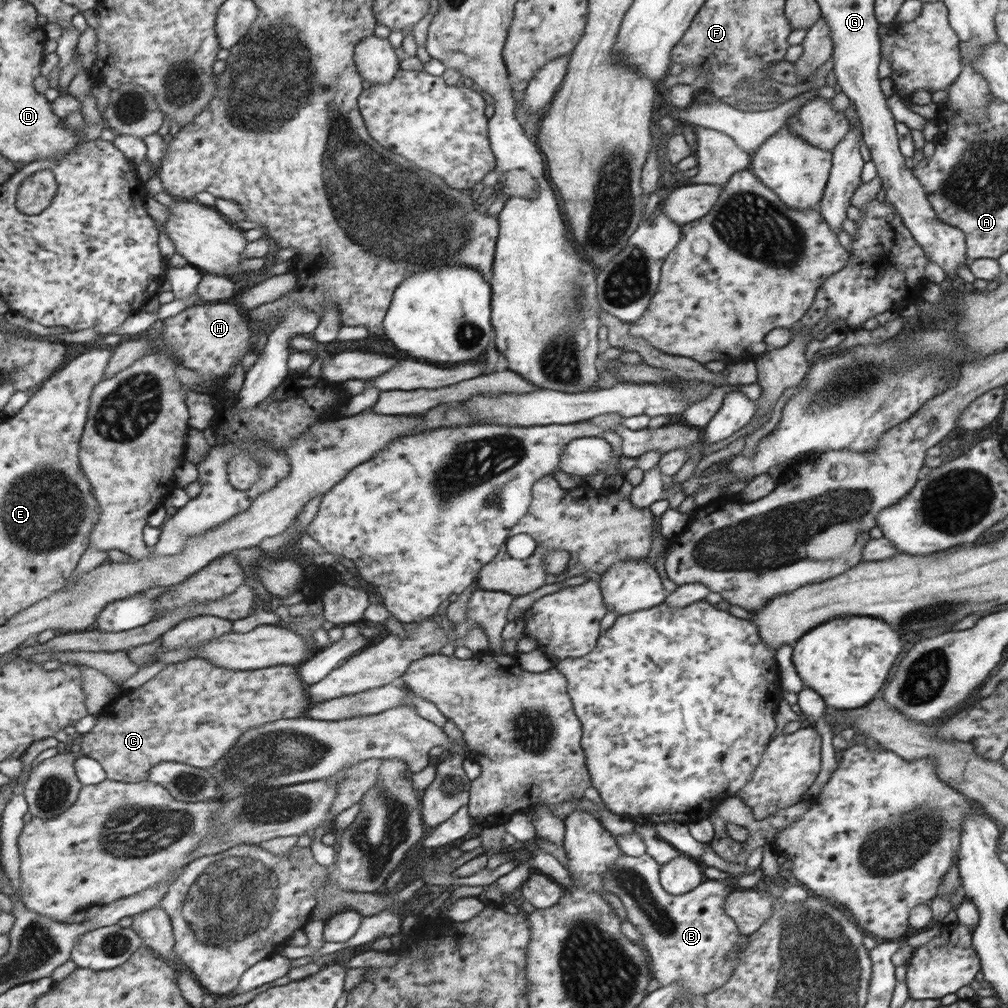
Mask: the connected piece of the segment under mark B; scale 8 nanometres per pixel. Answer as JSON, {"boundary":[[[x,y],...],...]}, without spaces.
{"boundary":[[[647,852],[639,857],[622,856],[602,875],[603,890],[620,898],[622,906],[626,909],[628,920],[640,932],[641,944],[648,950],[648,954],[651,954],[652,976],[658,980],[659,988],[681,982],[683,987],[675,996],[674,1001],[690,1002],[695,997],[700,1002],[705,994],[720,988],[729,981],[735,966],[739,964],[738,954],[747,947],[749,938],[740,933],[734,919],[724,912],[722,904],[730,892],[722,880],[710,879],[686,894],[668,894],[668,891],[663,889],[661,881],[661,865]]]}

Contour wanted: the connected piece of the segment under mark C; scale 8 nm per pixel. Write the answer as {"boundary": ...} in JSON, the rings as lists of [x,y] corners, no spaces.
{"boundary":[[[202,657],[172,663],[128,696],[104,708],[98,714],[96,728],[80,740],[82,750],[105,766],[110,779],[129,783],[148,781],[151,770],[165,762],[181,762],[204,769],[215,767],[235,748],[243,734],[271,722],[308,714],[312,708],[310,687],[303,681],[299,669],[288,664],[260,670],[232,670]]]}

